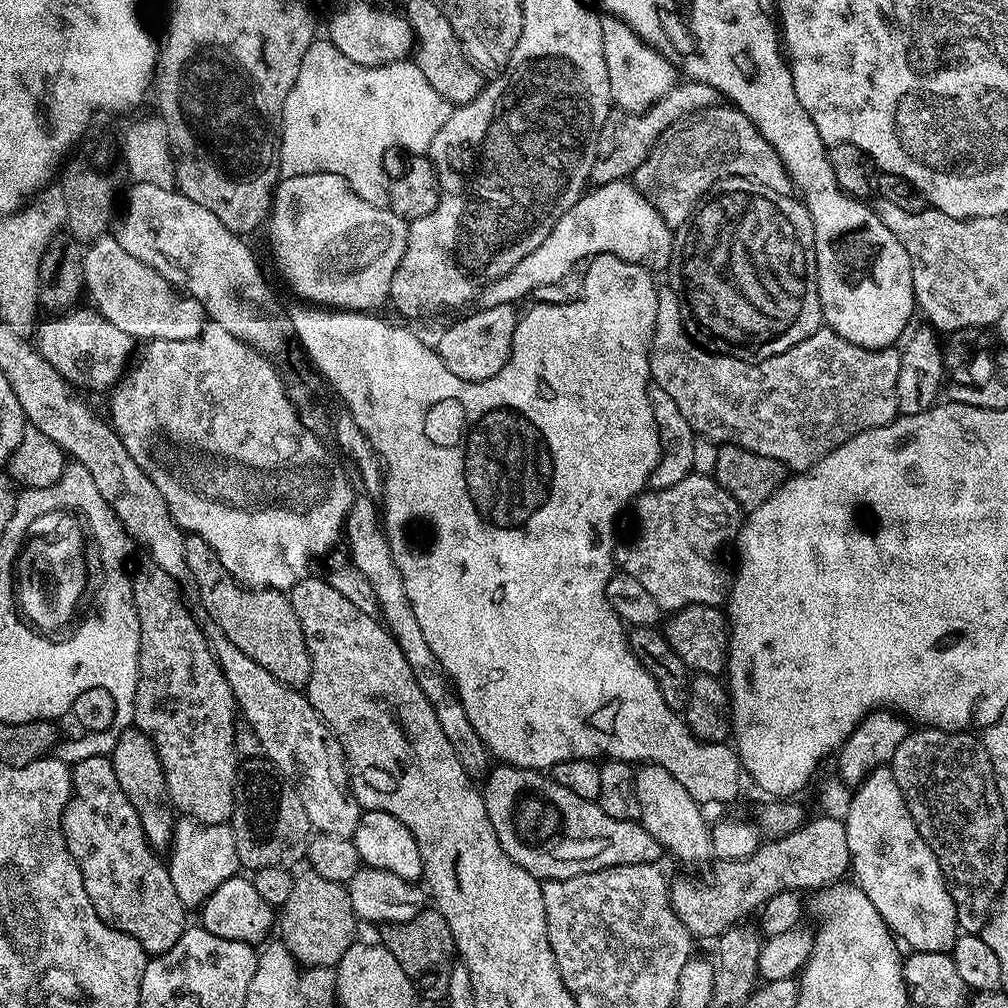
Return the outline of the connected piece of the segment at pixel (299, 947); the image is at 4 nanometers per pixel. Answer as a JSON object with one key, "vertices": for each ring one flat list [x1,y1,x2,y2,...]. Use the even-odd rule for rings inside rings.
{"vertices":[[311,870,295,877,290,898,286,898,278,912,279,939,305,968,335,969,342,954,357,943,356,924,358,917,352,908,347,887,338,881,322,878,321,874]]}

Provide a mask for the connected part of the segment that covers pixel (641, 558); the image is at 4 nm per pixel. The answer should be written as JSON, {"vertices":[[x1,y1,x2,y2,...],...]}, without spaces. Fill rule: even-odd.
{"vertices":[[690,475,682,478,682,482,674,482,674,486,669,488,658,488,655,490,645,490,636,497,634,501,634,512,636,508,636,533,632,536,632,541,628,544,628,549,624,552,623,571,628,572,634,578,638,578,638,582,642,582,642,586,646,586,646,591,654,597,654,602,658,602,658,606,665,613,671,614,680,608,685,608,691,604,710,604,720,606,725,603,728,590,730,587,730,576,724,573,724,564,720,561,720,551,724,548,724,543,731,541,736,533,740,531,742,523,742,509,736,499,720,484,716,483,711,475,700,476]]}

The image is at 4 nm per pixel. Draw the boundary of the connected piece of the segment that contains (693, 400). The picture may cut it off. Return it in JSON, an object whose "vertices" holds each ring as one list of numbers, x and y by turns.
{"vertices":[[661,287,656,297,658,314,652,331,652,347,648,349,651,379,655,387,674,398,674,406,682,410,682,418,686,418,693,433,717,445,742,446,754,454,782,462,785,469,793,473,805,472,850,437,886,426,898,415,896,391,900,354,895,347,854,346,854,342,846,342,846,338,831,328,821,326,817,332,810,334,810,338,798,342,798,346,790,346,790,350,782,354,755,362,739,360,716,350,707,352,684,333,685,313,677,289,675,292,672,288]]}

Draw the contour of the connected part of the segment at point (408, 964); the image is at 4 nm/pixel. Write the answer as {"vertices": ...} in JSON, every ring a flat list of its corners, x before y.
{"vertices":[[435,910,419,912,410,922,383,925,379,943,384,945,394,958,398,958,398,966,406,970,406,974,415,984,417,993,428,1000,435,996,443,997,450,983,450,974,457,959,456,943,450,934,450,926,446,926,446,918]]}

